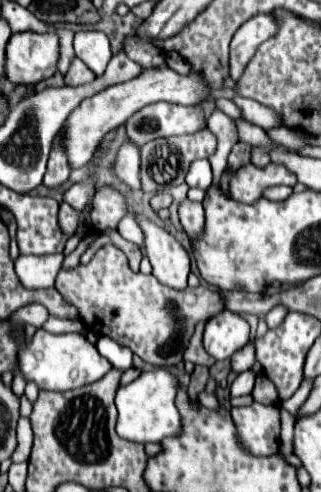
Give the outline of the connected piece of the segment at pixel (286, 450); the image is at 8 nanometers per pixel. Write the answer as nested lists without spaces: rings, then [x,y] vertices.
[[[281,408],[281,448],[279,452],[281,454],[291,454],[291,438],[293,438],[293,416]]]

